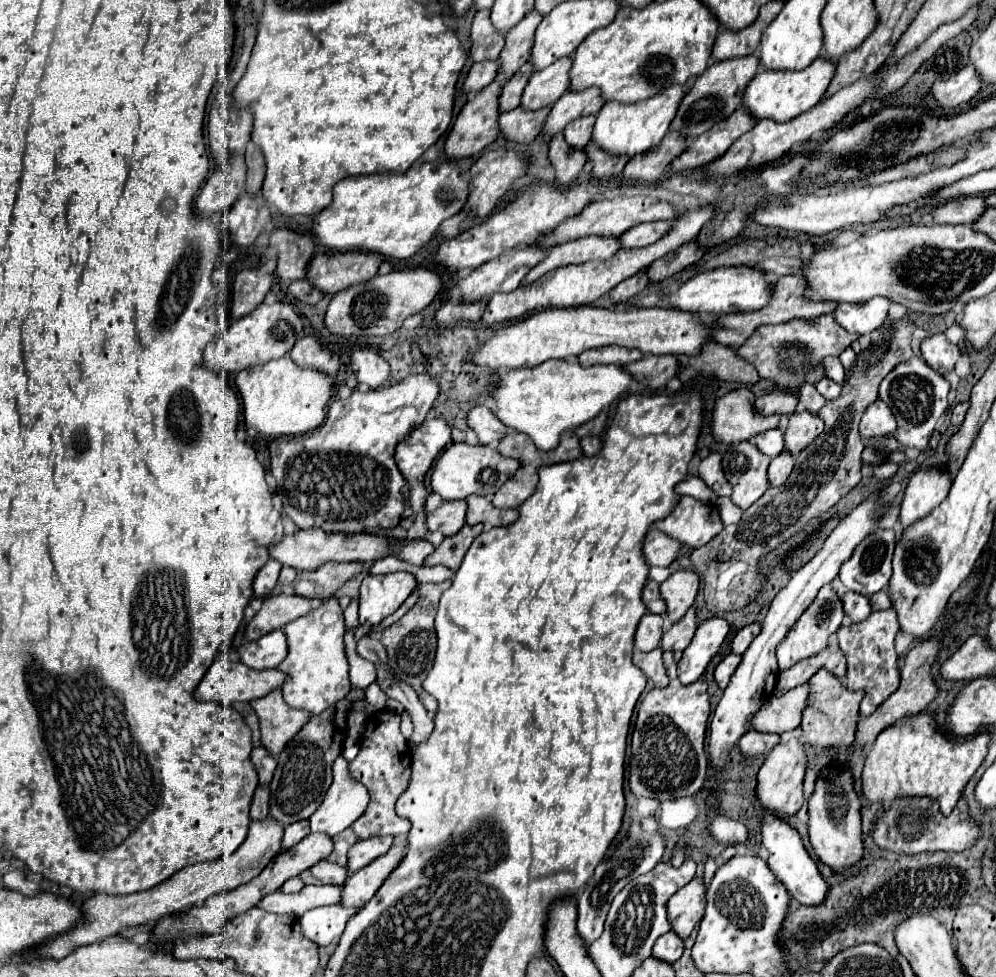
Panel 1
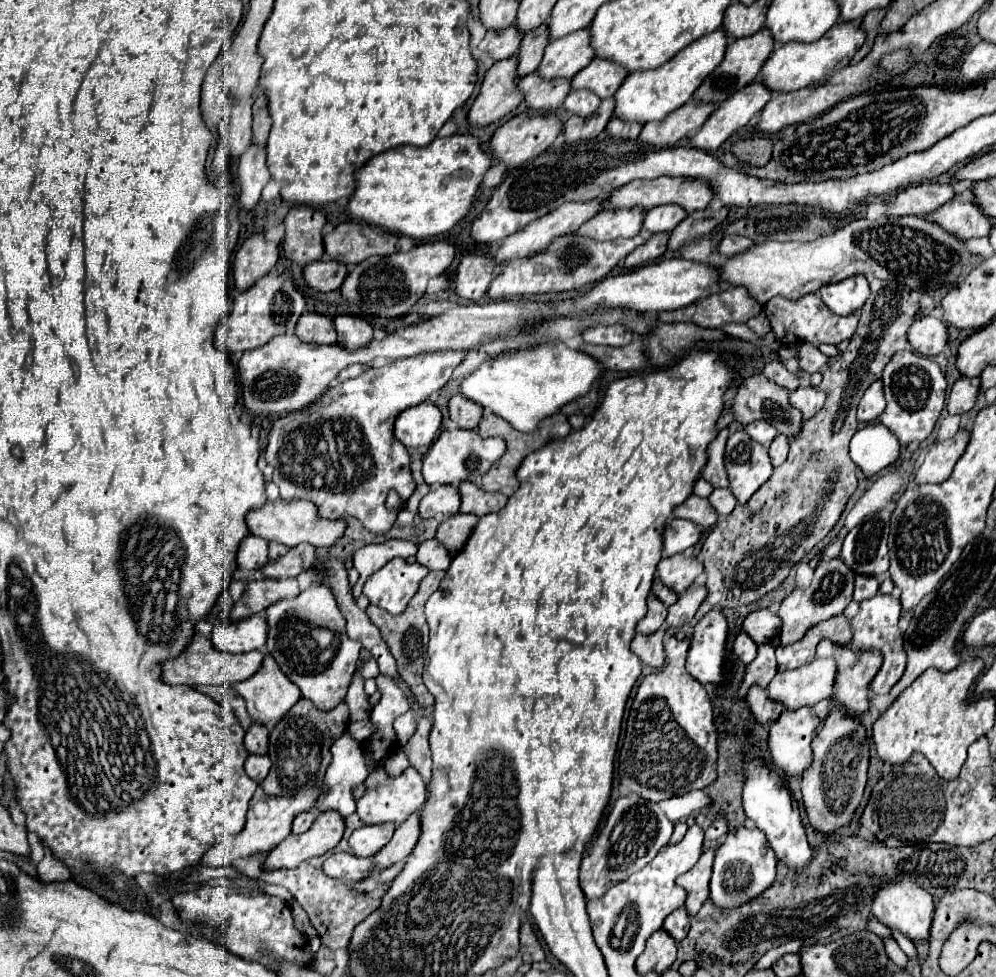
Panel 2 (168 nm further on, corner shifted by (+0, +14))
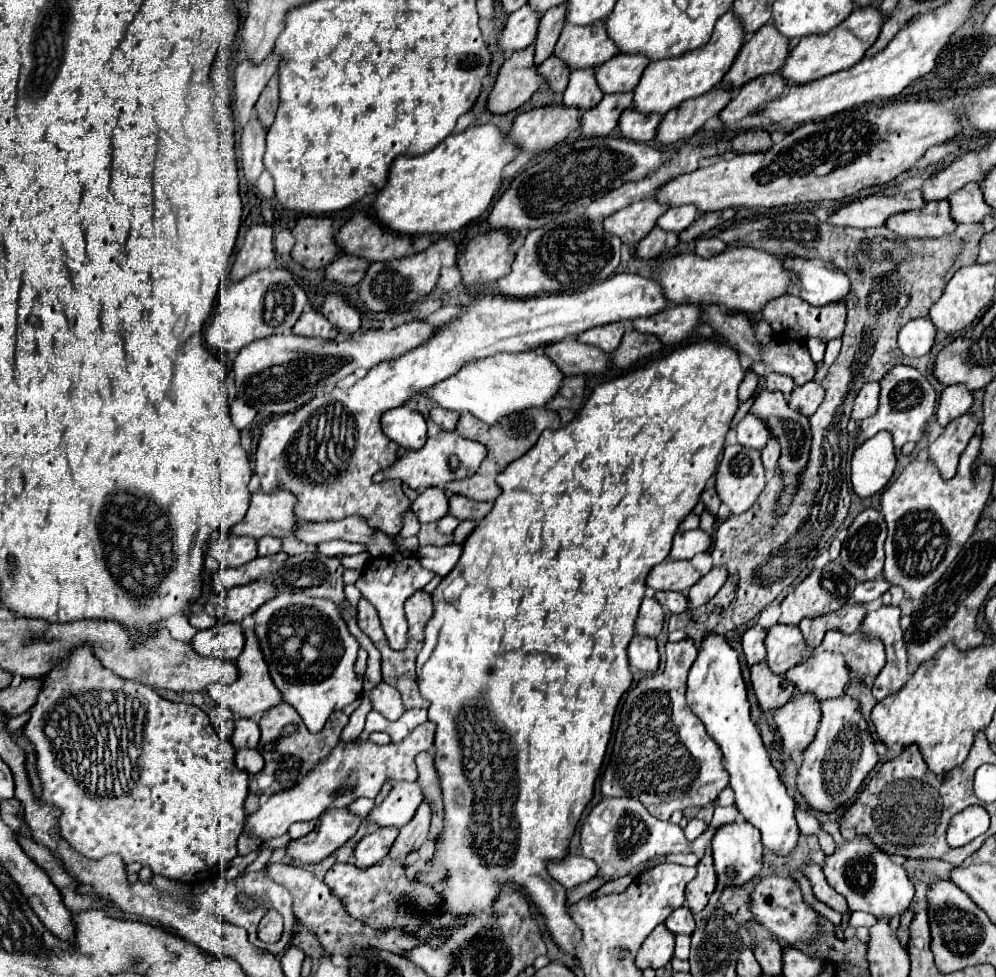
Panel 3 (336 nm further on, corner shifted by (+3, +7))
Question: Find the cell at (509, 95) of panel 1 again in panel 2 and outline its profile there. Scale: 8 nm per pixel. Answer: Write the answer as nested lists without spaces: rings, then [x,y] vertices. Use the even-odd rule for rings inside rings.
[[[542,24],[540,28],[536,28],[530,34],[522,36],[522,42],[520,42],[520,48],[518,48],[518,54],[516,54],[516,58],[518,58],[516,76],[518,78],[524,78],[526,74],[530,74],[538,68],[546,44],[548,44],[546,24]]]

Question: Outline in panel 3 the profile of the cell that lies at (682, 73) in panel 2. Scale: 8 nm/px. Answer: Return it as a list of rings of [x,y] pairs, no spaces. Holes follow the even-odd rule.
[[[727,11],[723,17],[719,17],[715,31],[707,45],[703,45],[691,53],[683,53],[683,57],[653,61],[645,69],[639,85],[635,87],[635,109],[641,113],[661,113],[663,115],[669,109],[677,107],[681,101],[687,101],[687,99],[693,99],[693,97],[699,97],[699,95],[711,91],[715,85],[719,85],[723,81],[725,73],[733,65],[743,43],[745,43],[743,25],[739,25],[739,19],[735,17],[735,13]]]

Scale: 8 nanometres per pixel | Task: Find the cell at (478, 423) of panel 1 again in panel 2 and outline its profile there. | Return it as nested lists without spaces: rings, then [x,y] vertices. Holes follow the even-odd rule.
[[[456,394],[450,398],[450,418],[460,424],[460,428],[476,430],[478,422],[484,418],[484,408],[476,402],[470,402],[468,398],[462,398],[462,394]]]

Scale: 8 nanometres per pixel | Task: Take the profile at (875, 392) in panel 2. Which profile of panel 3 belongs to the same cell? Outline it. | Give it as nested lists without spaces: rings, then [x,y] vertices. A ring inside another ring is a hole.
[[[871,381],[867,385],[863,385],[853,401],[853,413],[851,417],[855,421],[863,421],[871,415],[875,415],[877,411],[877,405],[879,405],[879,383]]]

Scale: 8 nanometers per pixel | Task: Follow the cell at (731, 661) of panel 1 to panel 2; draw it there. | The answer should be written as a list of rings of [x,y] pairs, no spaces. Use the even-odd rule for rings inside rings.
[[[740,632],[732,644],[732,652],[738,656],[738,660],[748,664],[756,658],[756,644],[752,642],[752,638],[746,632]]]

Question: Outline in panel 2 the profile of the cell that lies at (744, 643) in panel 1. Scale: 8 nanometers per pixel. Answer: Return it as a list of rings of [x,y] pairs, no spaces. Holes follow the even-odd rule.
[[[766,608],[750,612],[746,616],[746,620],[744,620],[744,632],[756,644],[774,640],[778,636],[778,630],[780,630],[780,618],[778,618],[778,614],[772,614]]]

